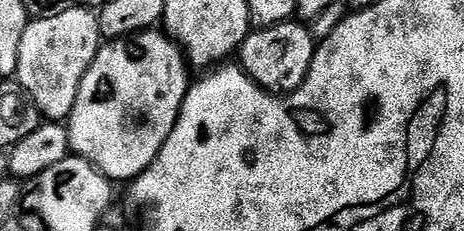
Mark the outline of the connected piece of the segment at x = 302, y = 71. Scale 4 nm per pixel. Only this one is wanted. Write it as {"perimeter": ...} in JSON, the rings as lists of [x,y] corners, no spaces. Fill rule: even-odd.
{"perimeter":[[[290,18],[269,27],[258,27],[250,31],[239,49],[239,67],[250,78],[274,94],[288,94],[305,81],[315,51],[315,36],[304,23]]]}

